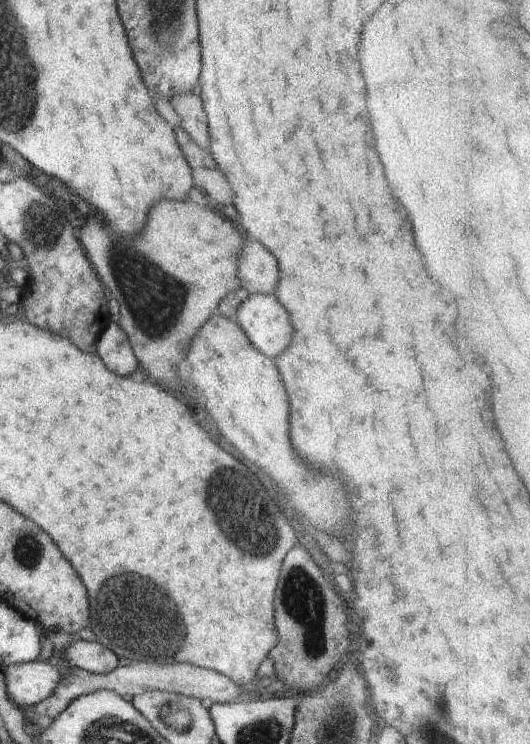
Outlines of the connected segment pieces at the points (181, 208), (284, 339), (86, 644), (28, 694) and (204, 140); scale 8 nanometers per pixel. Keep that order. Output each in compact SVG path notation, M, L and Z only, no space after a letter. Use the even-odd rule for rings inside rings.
M190 200L160 202L154 206L154 210L150 210L146 230L132 242L114 238L94 220L83 224L76 234L99 279L110 290L106 292L107 297L112 294L118 300L120 320L117 324L128 336L139 364L148 372L150 380L183 397L178 364L186 359L191 338L208 318L217 313L218 302L228 292L240 287L236 260L244 246L242 240L245 235L221 211L212 211L210 206L200 206Z
M250 294L236 310L236 321L254 348L271 359L292 342L292 324L286 308L268 294Z
M72 640L65 654L70 665L96 675L110 674L119 667L116 654L94 641Z
M46 661L10 664L2 671L6 694L23 710L46 700L62 680L58 667Z
M197 91L188 94L174 94L169 99L180 117L184 132L206 152L210 150L210 135L203 102Z

